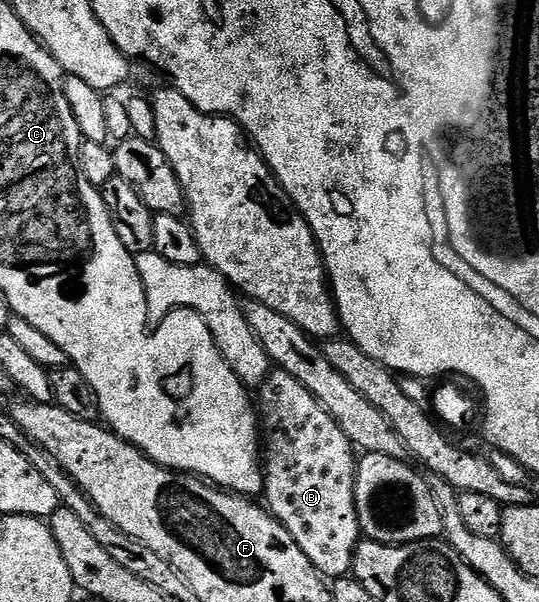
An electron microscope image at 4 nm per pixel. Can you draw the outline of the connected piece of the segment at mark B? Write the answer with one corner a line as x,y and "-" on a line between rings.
279,369
273,370
268,378
260,384
258,388
258,415
262,420
262,443
268,446
268,452
263,452
262,466
264,469
264,491
268,500
266,506
271,511
273,517
288,530
290,537
294,537
294,541
298,541
298,549
302,549
302,553
306,553
306,557
310,557
310,561
316,566
316,570
325,577
344,577
352,571
352,562
356,559
356,549
362,542
362,530
360,528
360,517
356,508
356,470
358,468
358,451
352,446
348,440
346,433
342,431
342,425
338,423
330,414
330,412
321,405
318,397
314,397
314,393
310,393
310,389
306,389
306,385
302,385
302,381
298,381
290,373

